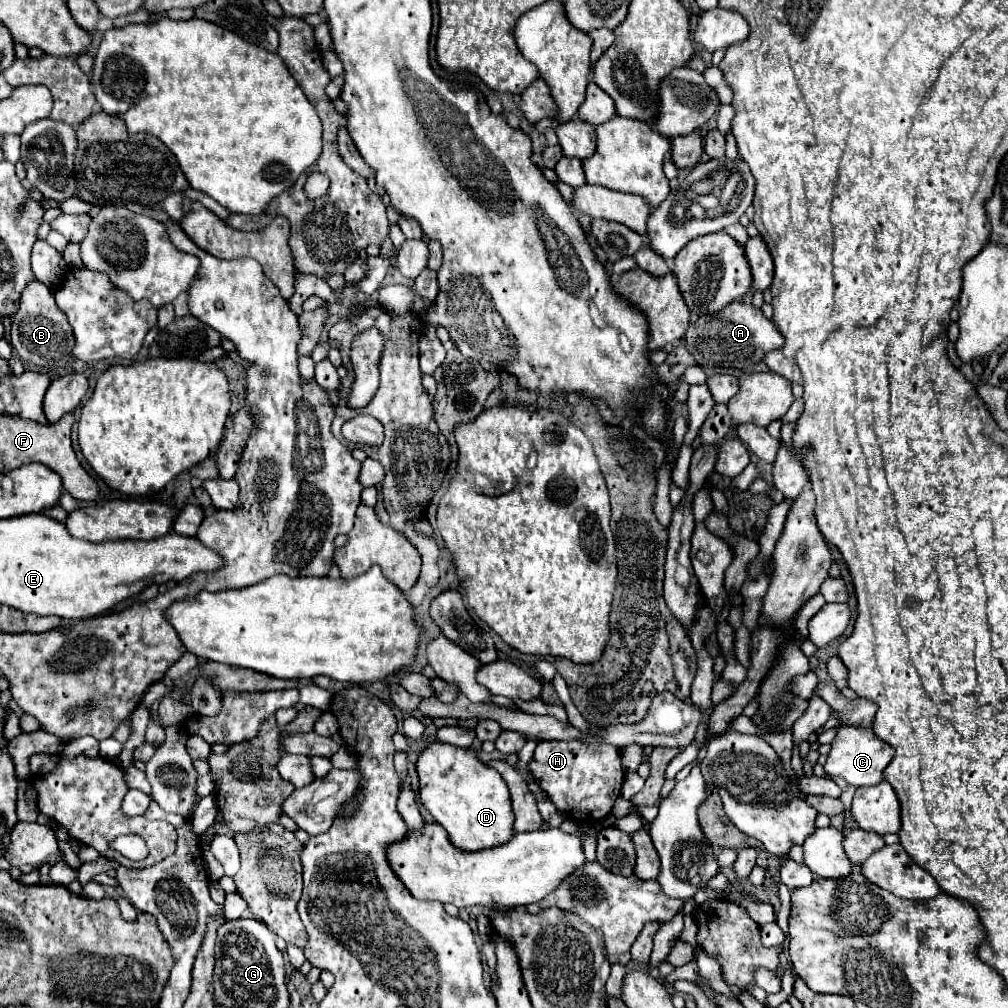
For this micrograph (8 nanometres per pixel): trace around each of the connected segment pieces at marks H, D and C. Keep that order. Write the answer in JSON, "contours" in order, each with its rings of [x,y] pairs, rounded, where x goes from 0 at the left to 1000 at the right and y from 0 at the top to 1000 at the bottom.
{"contours":[[[[536,735],[530,745],[530,753],[526,755],[526,765],[558,807],[575,816],[591,816],[605,807],[611,791],[615,789],[619,775],[615,749],[615,743],[601,737],[583,739],[571,735]]],[[[431,735],[417,749],[413,761],[417,771],[417,793],[423,799],[423,803],[431,809],[431,814],[435,814],[442,822],[448,838],[452,838],[458,844],[478,844],[500,838],[502,834],[506,834],[506,830],[510,830],[510,805],[506,799],[504,779],[502,775],[498,775],[498,771],[494,771],[494,765],[476,757],[468,743],[454,743]]],[[[831,721],[831,729],[825,735],[825,745],[817,757],[817,765],[823,771],[835,771],[839,777],[847,781],[863,781],[877,775],[877,763],[887,751],[887,743],[873,735],[865,723],[855,721]]]]}

